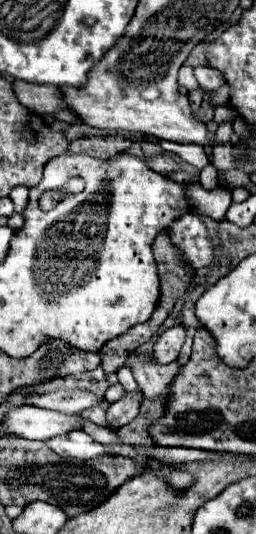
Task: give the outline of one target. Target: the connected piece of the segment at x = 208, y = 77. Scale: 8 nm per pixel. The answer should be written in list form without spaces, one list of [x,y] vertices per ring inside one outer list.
[[[199,65],[199,67],[193,69],[193,73],[195,73],[197,83],[199,83],[203,89],[207,89],[207,91],[219,89],[219,87],[225,83],[223,73],[219,73],[217,69],[213,69],[213,67],[209,67],[209,65]]]

